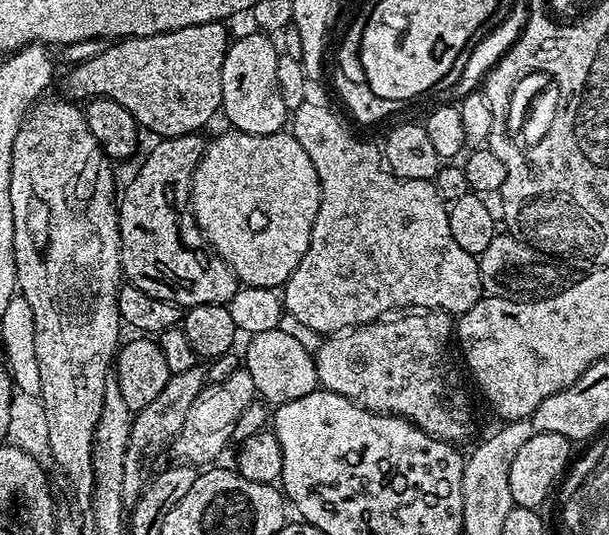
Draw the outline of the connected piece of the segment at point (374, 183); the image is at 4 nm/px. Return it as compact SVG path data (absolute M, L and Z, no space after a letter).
M310 98L303 102L303 106L292 109L291 112L291 135L307 150L307 158L311 158L311 166L315 166L315 174L319 174L321 183L321 201L319 202L319 214L315 214L315 226L311 230L311 242L307 254L303 254L303 262L295 266L291 278L283 286L283 308L286 313L296 316L304 325L322 334L336 334L350 328L358 328L361 324L371 324L374 320L380 320L392 308L405 308L401 310L436 310L448 312L454 317L460 318L464 312L471 310L483 299L483 281L481 278L481 266L478 257L472 256L463 250L455 242L451 234L451 225L448 221L449 208L446 201L435 190L435 186L427 180L404 180L394 176L389 171L380 147L368 144L357 136L352 136L341 125L341 120L325 104L316 104L316 99Z

